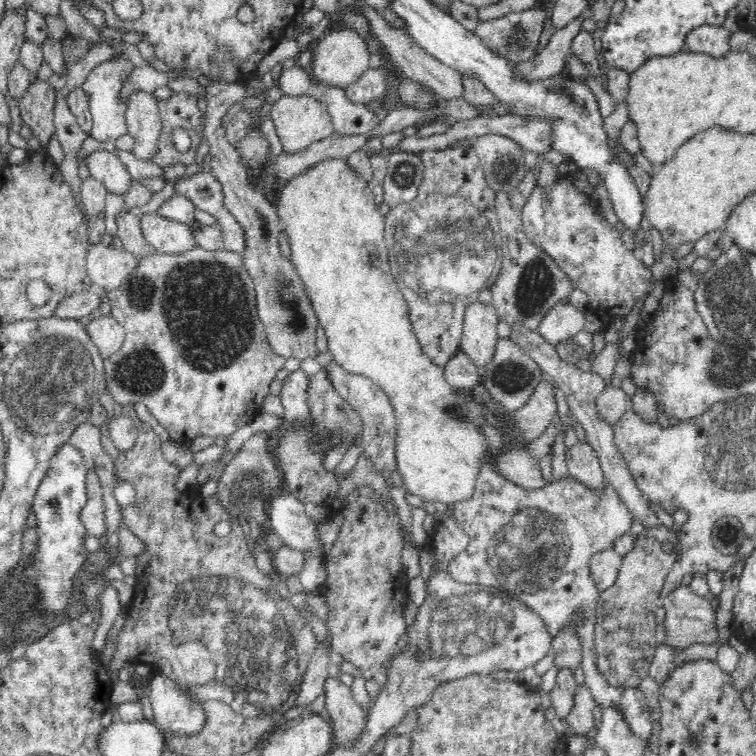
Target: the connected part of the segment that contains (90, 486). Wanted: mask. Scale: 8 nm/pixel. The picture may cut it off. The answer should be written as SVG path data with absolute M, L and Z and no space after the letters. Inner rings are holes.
M89 469L86 472L86 494L87 500L80 512L80 520L86 528L87 535L100 540L101 537L106 536L108 531L104 519L105 503L102 500L102 486L99 476L95 471L89 471Z

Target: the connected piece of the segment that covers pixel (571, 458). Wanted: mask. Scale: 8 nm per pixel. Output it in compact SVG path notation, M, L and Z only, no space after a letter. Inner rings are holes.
M571 437L565 450L565 462L570 476L592 490L602 490L608 483L604 478L597 452L588 443L580 443Z

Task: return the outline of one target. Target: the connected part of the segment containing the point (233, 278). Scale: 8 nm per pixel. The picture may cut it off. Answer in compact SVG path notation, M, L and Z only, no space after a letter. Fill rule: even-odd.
M197 245L186 253L166 254L156 252L152 257L141 258L138 261L137 268L121 282L118 290L108 293L111 304L110 315L120 322L120 325L124 328L125 342L118 351L103 359L104 383L102 392L108 392L110 396L114 397L118 405L127 406L134 405L135 402L142 402L144 406L147 406L150 414L158 420L158 424L166 428L174 442L187 443L198 438L198 436L211 436L216 439L234 434L240 426L248 424L248 421L261 411L262 402L269 394L270 384L276 380L276 374L278 374L278 370L283 368L285 362L285 358L274 352L272 345L266 338L267 335L256 308L254 288L255 284L243 265L243 258L240 253L226 251L224 248L208 251ZM158 336L162 336L160 346L156 346L156 340L160 340Z

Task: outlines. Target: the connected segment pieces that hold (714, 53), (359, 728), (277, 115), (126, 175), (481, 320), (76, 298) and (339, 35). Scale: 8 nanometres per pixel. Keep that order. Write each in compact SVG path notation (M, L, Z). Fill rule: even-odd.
M698 26L686 36L687 49L689 52L703 53L714 59L723 58L730 52L730 34L731 32L722 26Z
M328 678L324 686L326 700L323 714L330 720L330 725L332 725L334 743L337 746L353 747L352 744L360 738L360 734L366 728L366 711L352 697L350 686L342 683L340 678Z
M284 94L280 100L276 100L272 106L265 108L269 112L270 119L276 127L276 134L282 143L283 152L296 154L306 150L312 142L324 140L335 133L332 118L328 113L326 104L313 99L310 96L291 96Z
M94 151L85 158L85 163L91 176L104 184L107 193L126 196L132 189L134 175L119 159L118 153Z
M475 300L465 310L460 350L464 351L482 372L494 356L499 339L498 320L495 308L489 303Z
M90 290L79 291L64 298L62 302L58 302L52 316L61 320L79 320L84 316L92 315L100 304L102 304L100 295Z
M349 28L328 31L312 47L311 74L312 79L318 83L346 90L369 68L370 48L357 32Z

